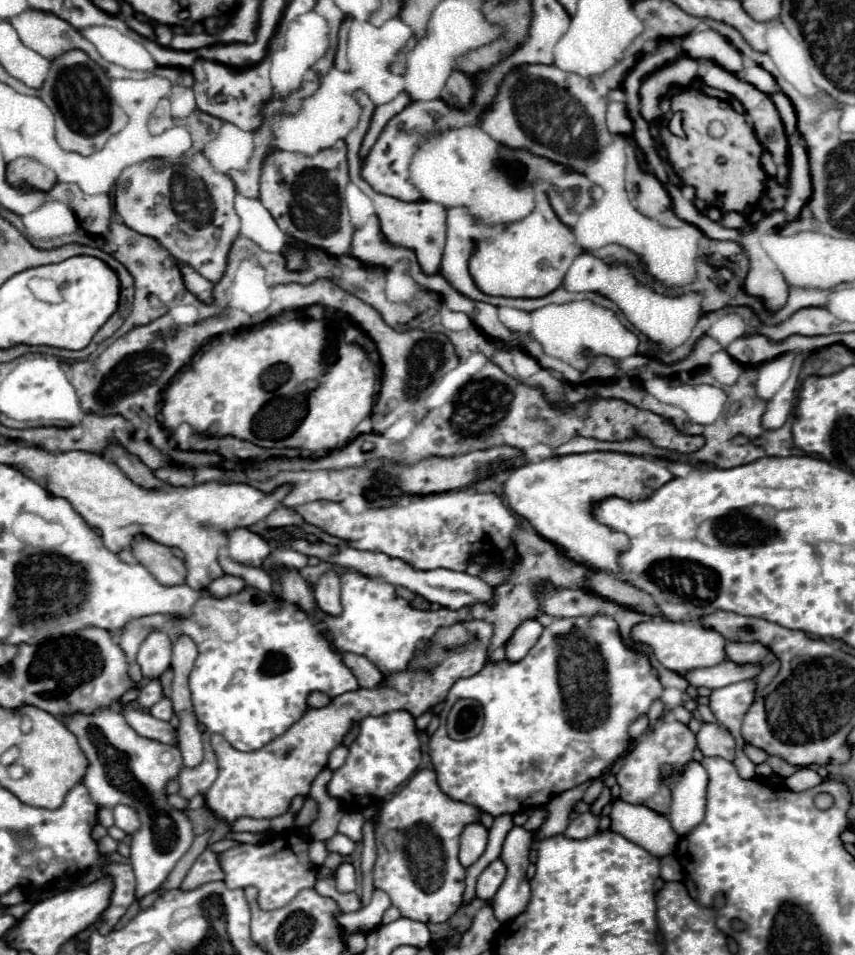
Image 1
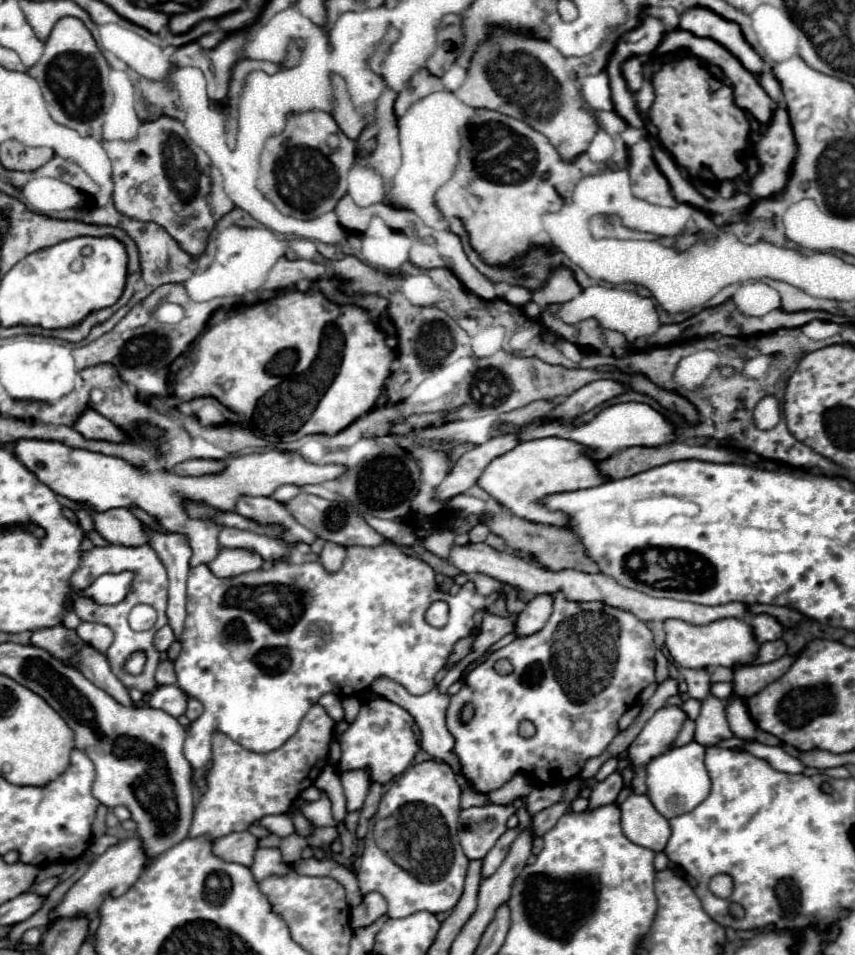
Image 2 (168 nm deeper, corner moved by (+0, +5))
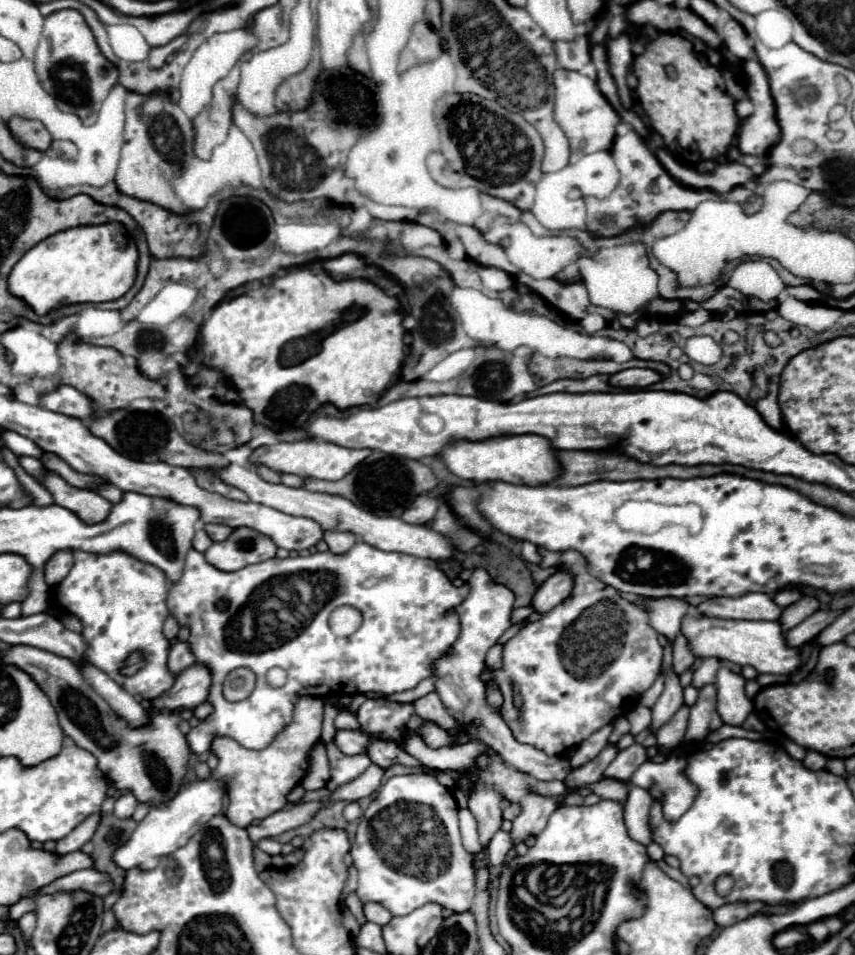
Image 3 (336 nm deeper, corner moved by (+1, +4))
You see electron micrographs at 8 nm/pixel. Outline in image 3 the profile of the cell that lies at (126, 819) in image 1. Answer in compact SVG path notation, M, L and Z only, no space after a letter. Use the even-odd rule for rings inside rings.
M133 793L121 795L121 797L117 799L117 803L115 803L113 813L115 813L117 817L121 817L121 819L127 819L127 817L131 817L131 815L133 815L135 805L137 805L137 799L135 799L135 795L133 795Z

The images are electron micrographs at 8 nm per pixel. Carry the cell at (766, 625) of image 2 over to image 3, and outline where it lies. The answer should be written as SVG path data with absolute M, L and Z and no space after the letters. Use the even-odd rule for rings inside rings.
M801 597L797 603L785 607L785 611L781 615L781 625L785 627L785 631L789 631L797 623L801 623L801 619L809 617L817 609L819 609L819 599L817 597Z

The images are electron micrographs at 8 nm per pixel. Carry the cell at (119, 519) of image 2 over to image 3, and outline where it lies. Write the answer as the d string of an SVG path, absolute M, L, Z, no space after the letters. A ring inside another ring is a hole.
M43 469L41 485L53 495L53 501L57 505L71 509L73 513L81 515L81 519L85 519L87 523L99 523L101 519L105 519L105 515L109 515L111 503L107 499L97 495L95 491L77 489L69 485L53 471Z

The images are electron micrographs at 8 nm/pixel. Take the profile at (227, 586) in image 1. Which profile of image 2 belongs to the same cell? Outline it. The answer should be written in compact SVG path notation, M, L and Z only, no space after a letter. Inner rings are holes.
M222 550L214 562L208 564L214 576L218 578L234 578L246 574L250 570L258 570L262 566L262 558L250 550Z

